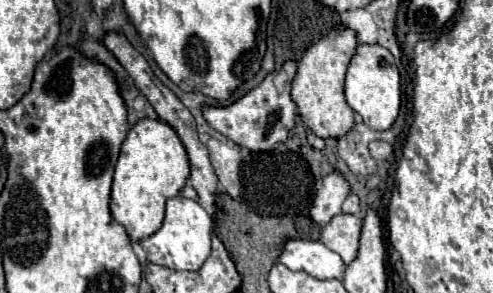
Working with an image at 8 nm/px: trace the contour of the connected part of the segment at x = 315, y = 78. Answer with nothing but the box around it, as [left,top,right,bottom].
[292,28,358,138]

